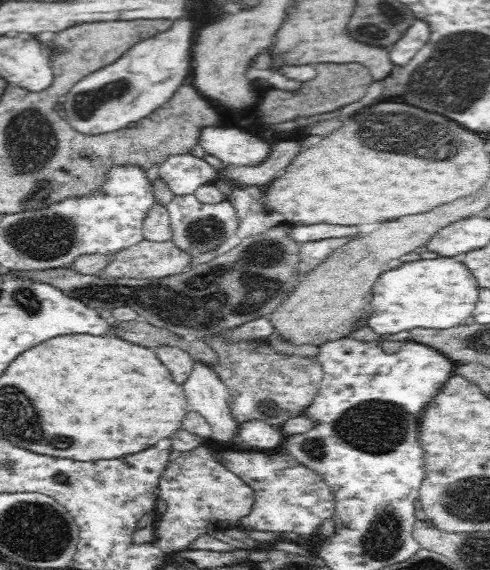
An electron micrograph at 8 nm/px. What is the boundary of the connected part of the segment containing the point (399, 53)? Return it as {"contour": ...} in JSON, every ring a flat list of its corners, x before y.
{"contour":[[416,18,413,24,403,33,401,40,387,49,387,54,393,65,405,65,415,53,429,42,430,24,422,18]]}

